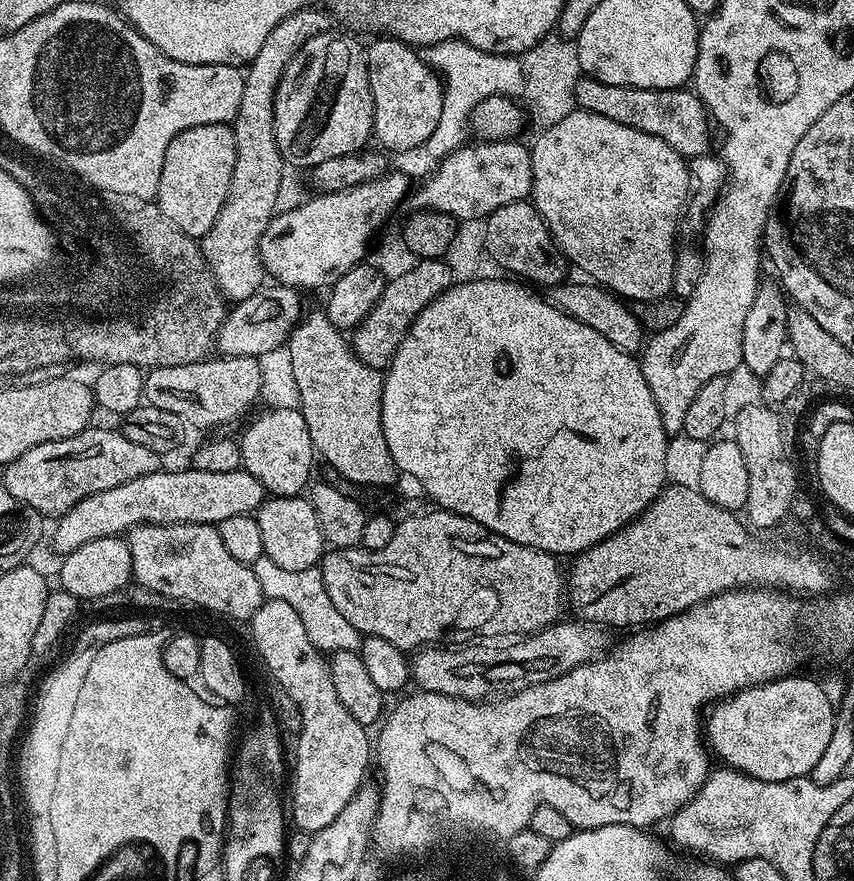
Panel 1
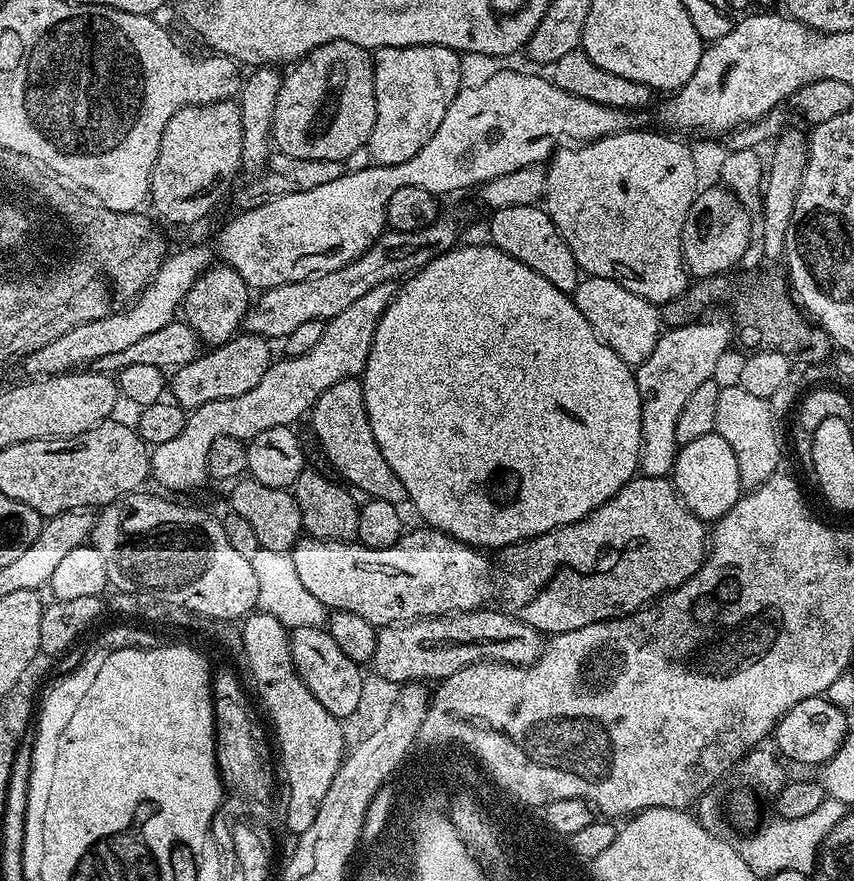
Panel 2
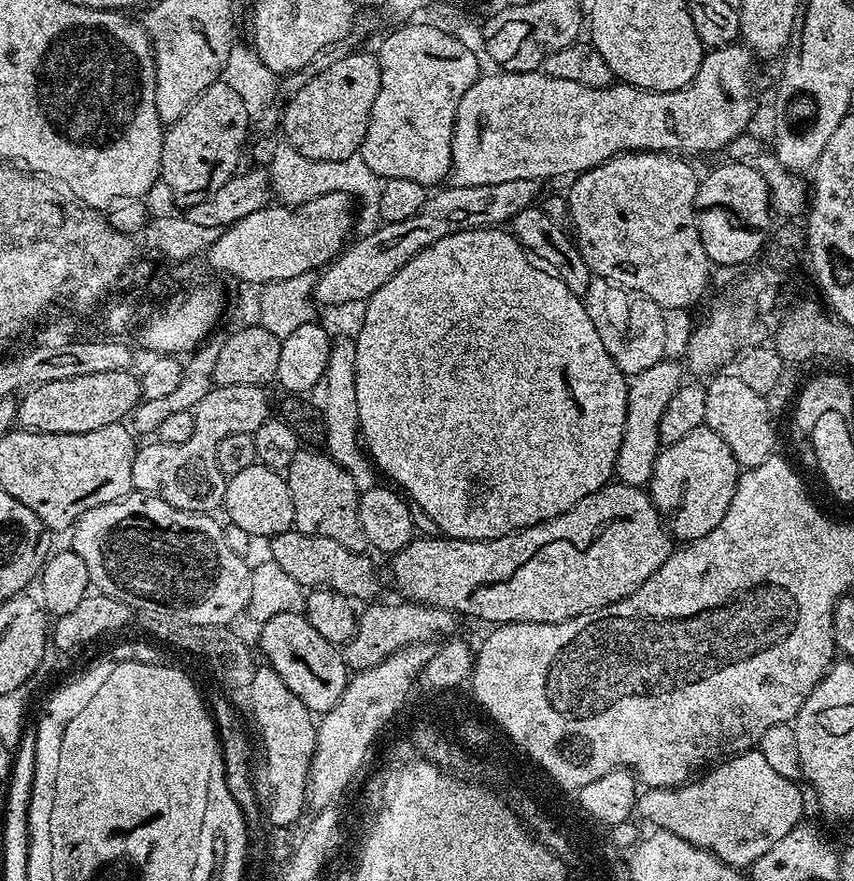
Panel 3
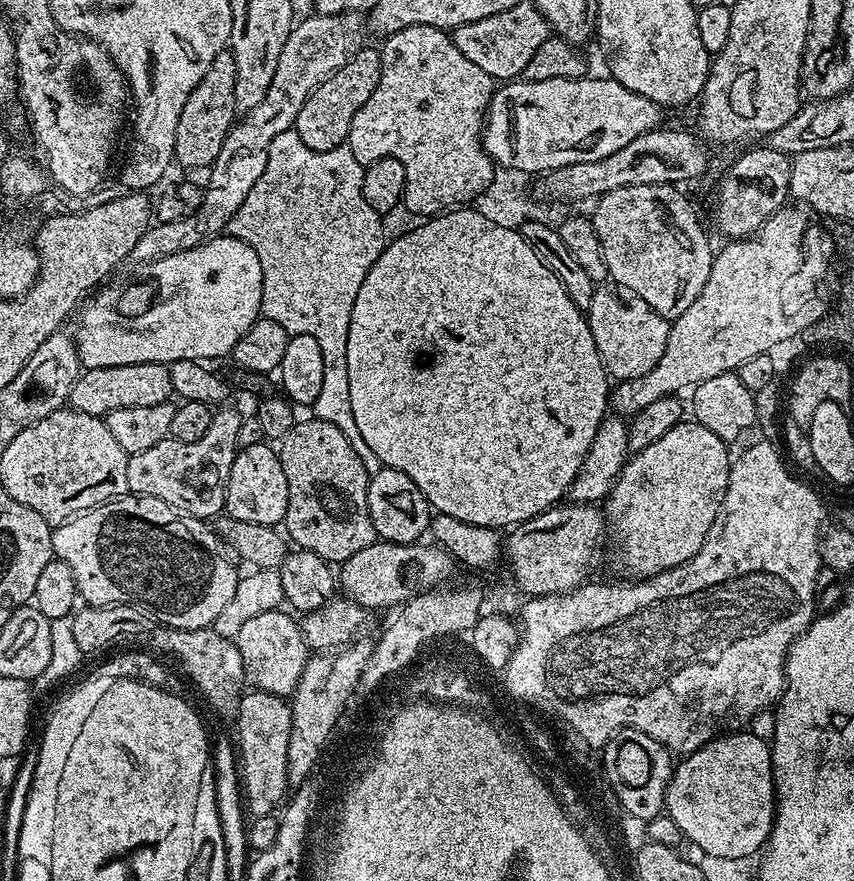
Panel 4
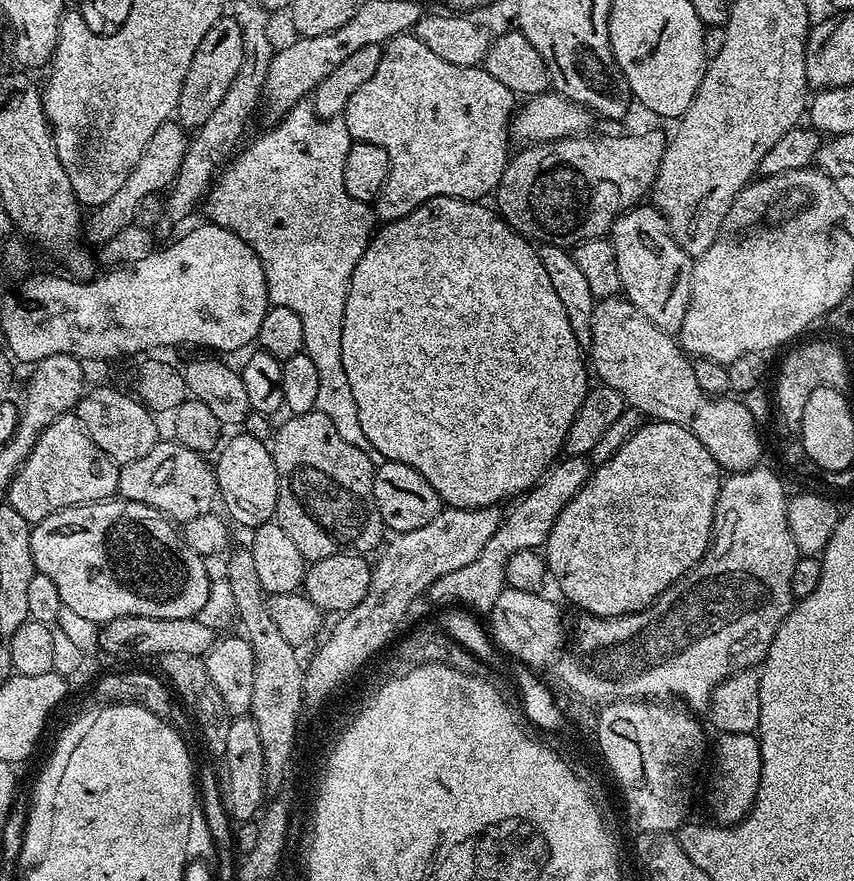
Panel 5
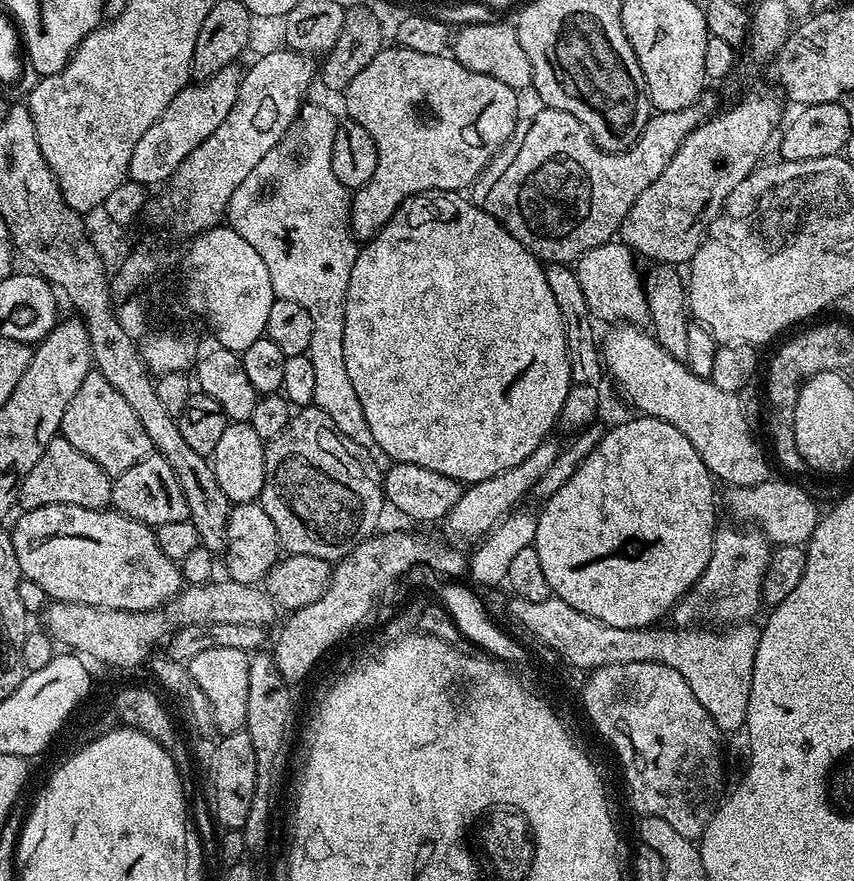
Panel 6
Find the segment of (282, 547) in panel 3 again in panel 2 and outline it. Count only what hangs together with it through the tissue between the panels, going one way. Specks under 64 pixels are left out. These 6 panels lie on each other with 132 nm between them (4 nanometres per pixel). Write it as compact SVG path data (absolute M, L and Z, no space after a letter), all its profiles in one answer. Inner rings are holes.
M423 530L424 532L412 532L401 536L400 543L390 546L389 548L368 548L359 542L345 542L342 540L313 540L311 538L301 538L297 540L295 548L292 549L290 555L294 562L294 571L298 573L298 579L306 585L306 590L310 590L310 594L314 594L314 598L318 598L318 602L322 602L325 609L335 610L337 612L353 612L358 614L358 618L366 618L366 622L375 624L377 629L387 628L403 624L410 620L418 620L429 616L446 616L458 612L474 612L485 607L484 599L488 596L488 580L484 577L484 571L487 570L488 564L483 560L481 553L473 548L470 544L464 544L460 540L447 536L444 532L435 530Z

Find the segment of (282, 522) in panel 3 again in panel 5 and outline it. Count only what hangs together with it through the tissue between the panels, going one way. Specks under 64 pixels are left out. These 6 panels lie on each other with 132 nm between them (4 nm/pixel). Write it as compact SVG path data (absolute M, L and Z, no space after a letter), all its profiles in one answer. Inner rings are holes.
M239 435L229 444L227 441L215 457L216 487L219 499L222 504L224 500L224 508L229 512L227 515L233 521L236 519L238 523L245 524L248 530L255 530L275 517L280 479L274 466L271 447L253 436Z

